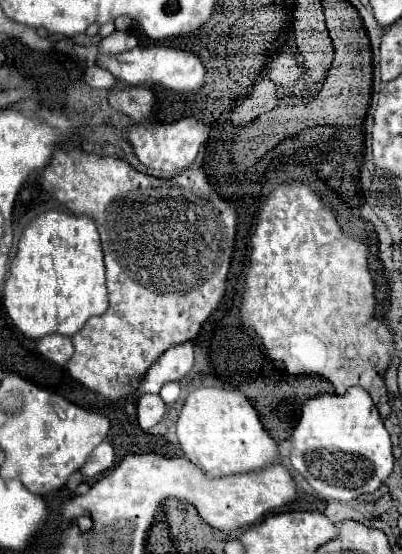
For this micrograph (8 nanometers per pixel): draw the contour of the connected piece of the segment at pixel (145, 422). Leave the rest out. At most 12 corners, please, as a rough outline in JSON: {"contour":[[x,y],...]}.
{"contour":[[159,395],[139,397],[137,421],[149,431],[165,415]]}

